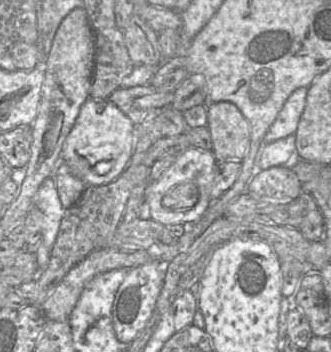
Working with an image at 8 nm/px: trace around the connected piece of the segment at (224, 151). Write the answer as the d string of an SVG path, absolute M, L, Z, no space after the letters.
M228 101L206 103L207 127L216 161L241 161L250 143L250 124Z

